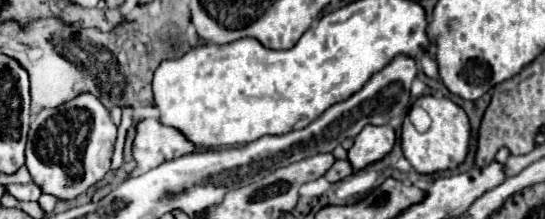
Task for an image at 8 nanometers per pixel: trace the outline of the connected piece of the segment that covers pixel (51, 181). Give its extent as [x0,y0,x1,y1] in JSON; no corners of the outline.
[26,93,116,199]

